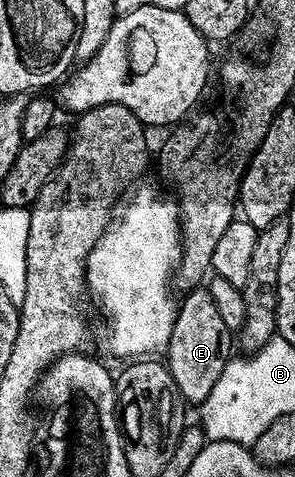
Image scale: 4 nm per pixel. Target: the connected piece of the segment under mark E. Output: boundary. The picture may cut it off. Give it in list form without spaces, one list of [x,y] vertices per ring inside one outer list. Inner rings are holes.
[[[200,286],[186,293],[175,314],[165,363],[173,374],[173,382],[177,382],[177,390],[188,405],[199,406],[205,398],[209,398],[209,390],[213,390],[217,378],[221,378],[221,370],[225,370],[227,361],[232,359],[231,344],[233,348],[233,334],[221,319],[217,302],[213,302],[210,291]]]

